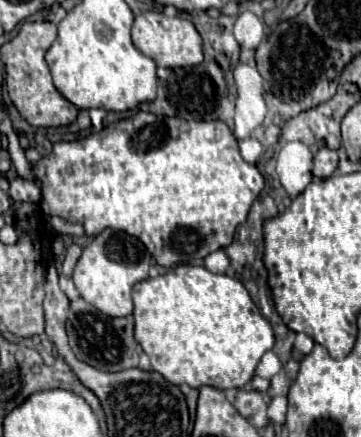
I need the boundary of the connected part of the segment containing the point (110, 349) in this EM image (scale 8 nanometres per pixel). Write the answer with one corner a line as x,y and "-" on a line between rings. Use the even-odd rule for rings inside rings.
76,300
70,304
70,314
66,322
68,340
72,352
86,364
104,370
104,372
120,372
126,368
138,366
138,350
140,346
134,342
134,320
128,318
110,318
98,312
92,304
84,300

